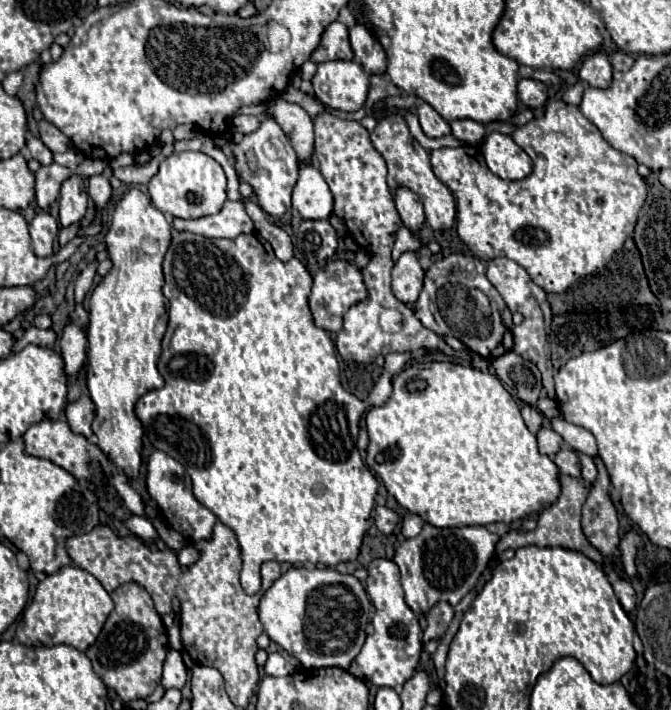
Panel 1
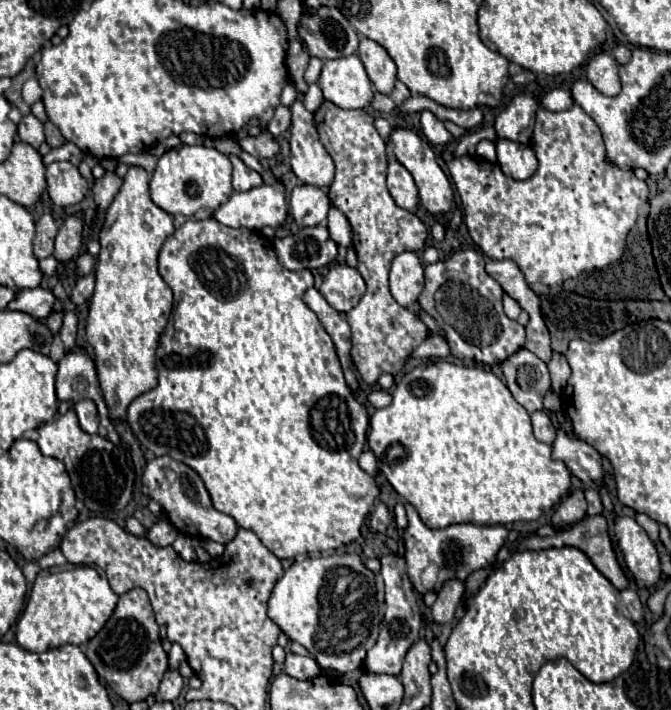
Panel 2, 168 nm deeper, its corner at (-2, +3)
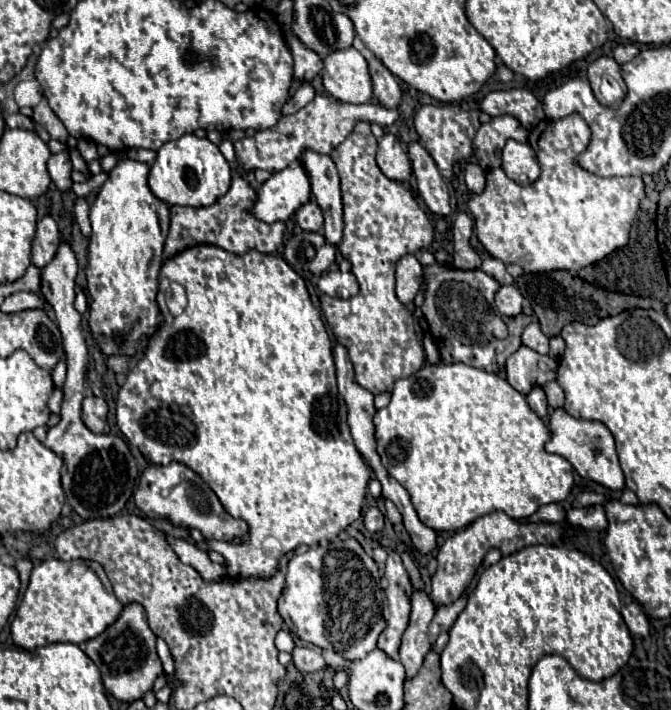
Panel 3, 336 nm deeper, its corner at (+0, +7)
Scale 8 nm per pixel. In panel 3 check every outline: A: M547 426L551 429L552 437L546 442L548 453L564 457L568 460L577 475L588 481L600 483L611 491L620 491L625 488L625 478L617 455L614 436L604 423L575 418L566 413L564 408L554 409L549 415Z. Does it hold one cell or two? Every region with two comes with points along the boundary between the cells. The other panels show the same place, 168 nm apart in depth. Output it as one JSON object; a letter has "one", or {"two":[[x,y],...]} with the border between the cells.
{"A":"one"}

